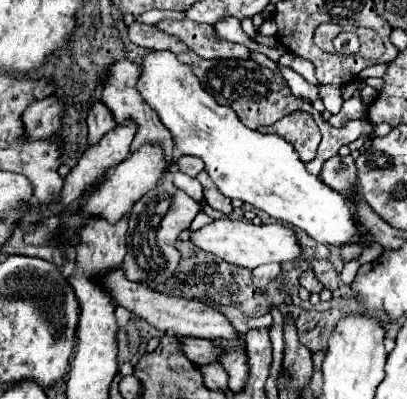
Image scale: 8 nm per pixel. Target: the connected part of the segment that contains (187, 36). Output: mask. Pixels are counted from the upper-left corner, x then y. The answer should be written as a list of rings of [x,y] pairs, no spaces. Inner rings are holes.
[[[164,18],[156,22],[156,28],[170,36],[176,36],[180,42],[184,42],[190,50],[194,50],[200,58],[206,58],[206,60],[208,58],[250,58],[250,52],[246,50],[246,46],[218,38],[212,26],[208,24]]]

